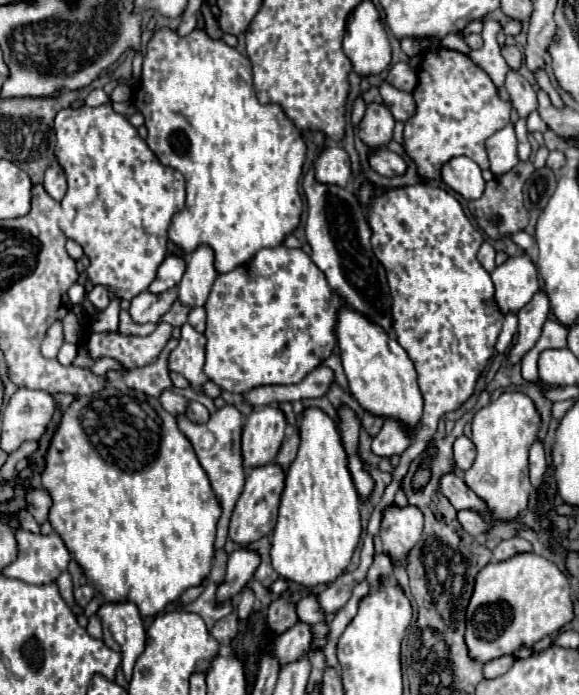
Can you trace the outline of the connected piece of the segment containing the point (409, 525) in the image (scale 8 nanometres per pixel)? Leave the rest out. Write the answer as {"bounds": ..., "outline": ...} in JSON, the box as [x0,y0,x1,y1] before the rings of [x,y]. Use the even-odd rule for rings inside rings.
{"bounds":[380,507,422,565],"outline":[[[394,507],[384,511],[380,539],[384,553],[394,565],[406,565],[406,553],[414,549],[422,535],[422,513],[416,507]]]}

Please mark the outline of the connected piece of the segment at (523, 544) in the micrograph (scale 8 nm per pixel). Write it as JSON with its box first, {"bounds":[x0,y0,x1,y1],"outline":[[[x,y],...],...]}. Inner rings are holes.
{"bounds":[494,537,532,561],"outline":[[[510,537],[510,539],[504,539],[500,541],[496,547],[494,547],[494,559],[496,561],[504,561],[508,557],[514,557],[518,553],[526,553],[526,551],[532,551],[532,545],[522,539],[522,537]]]}

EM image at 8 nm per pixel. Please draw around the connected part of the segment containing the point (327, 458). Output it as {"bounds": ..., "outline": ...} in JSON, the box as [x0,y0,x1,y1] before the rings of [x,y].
{"bounds":[270,409,362,587],"outline":[[[306,409],[300,439],[298,455],[286,475],[270,557],[274,571],[282,579],[316,587],[336,581],[346,571],[362,533],[360,503],[336,423],[322,409]]]}

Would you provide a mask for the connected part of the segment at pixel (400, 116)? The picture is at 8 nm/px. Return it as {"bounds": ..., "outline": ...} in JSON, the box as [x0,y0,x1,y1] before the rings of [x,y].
{"bounds":[380,83,414,121],"outline":[[[388,83],[380,85],[380,95],[384,99],[384,105],[390,109],[396,121],[408,121],[414,115],[414,97],[408,91],[400,91]]]}

